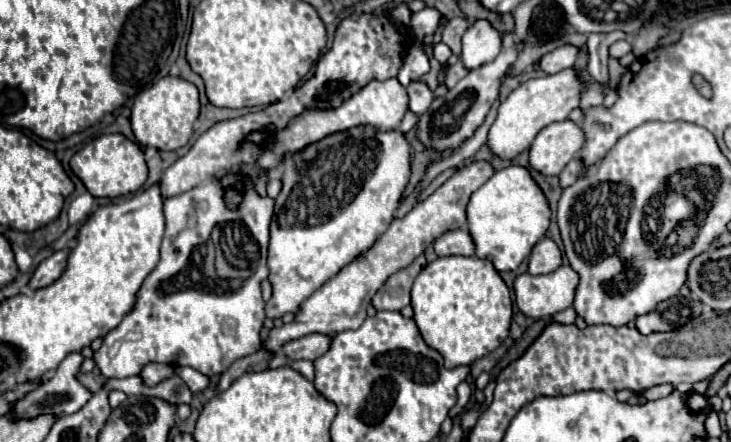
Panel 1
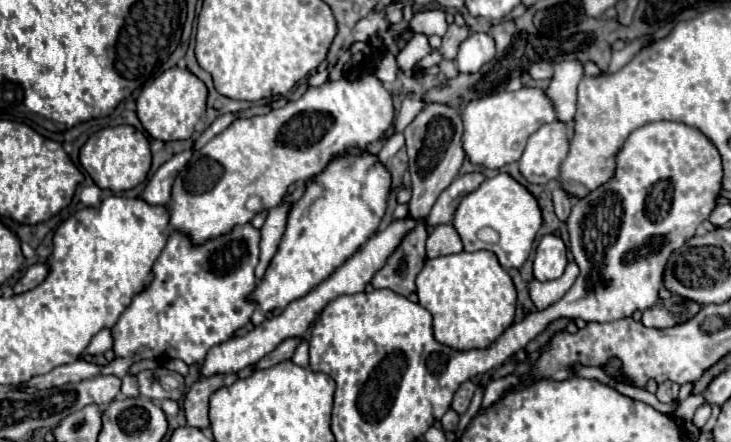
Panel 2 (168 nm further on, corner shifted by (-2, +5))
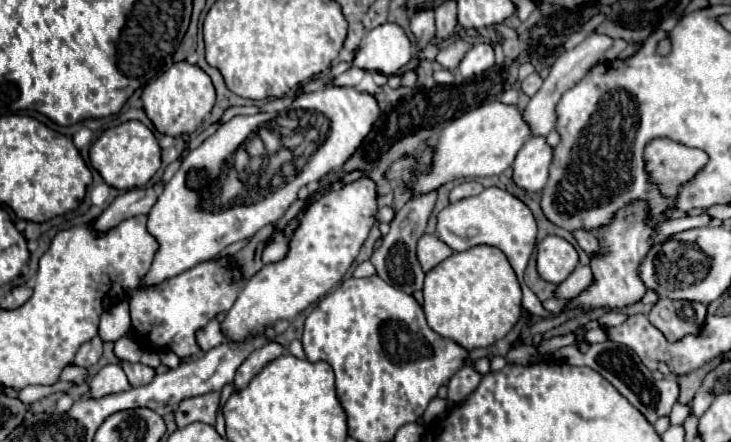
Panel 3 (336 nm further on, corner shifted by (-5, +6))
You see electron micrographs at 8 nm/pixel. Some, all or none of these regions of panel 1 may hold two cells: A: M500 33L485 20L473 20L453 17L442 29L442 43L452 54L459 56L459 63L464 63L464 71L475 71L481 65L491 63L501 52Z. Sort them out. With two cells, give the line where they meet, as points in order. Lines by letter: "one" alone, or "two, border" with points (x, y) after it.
A: two, border (470, 21), (460, 39), (459, 55)

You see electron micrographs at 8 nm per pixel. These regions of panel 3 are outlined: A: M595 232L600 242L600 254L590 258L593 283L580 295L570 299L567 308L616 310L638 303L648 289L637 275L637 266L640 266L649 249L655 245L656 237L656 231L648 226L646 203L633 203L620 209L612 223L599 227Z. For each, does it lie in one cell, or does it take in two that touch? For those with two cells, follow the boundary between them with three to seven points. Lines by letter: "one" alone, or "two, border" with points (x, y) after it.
A: one

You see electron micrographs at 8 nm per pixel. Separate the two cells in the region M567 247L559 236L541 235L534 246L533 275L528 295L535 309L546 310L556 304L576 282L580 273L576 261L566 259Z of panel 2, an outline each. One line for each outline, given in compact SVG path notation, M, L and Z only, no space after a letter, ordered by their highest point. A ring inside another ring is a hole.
M541 235L534 246L533 275L536 280L545 282L562 276L566 269L567 247L559 236Z
M569 261L564 273L559 278L546 280L545 282L536 280L536 278L530 280L527 287L528 295L535 309L542 311L556 304L570 290L570 287L574 285L579 273L580 270L578 265L576 265L576 261Z

